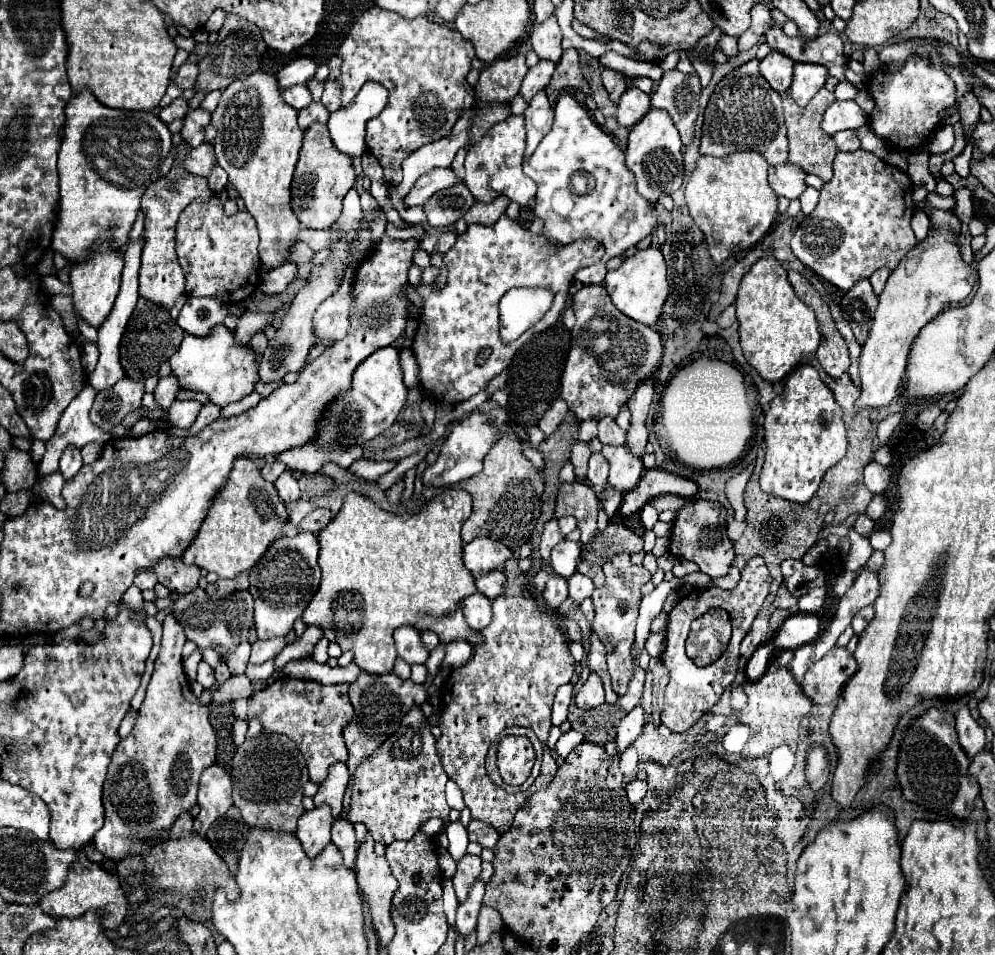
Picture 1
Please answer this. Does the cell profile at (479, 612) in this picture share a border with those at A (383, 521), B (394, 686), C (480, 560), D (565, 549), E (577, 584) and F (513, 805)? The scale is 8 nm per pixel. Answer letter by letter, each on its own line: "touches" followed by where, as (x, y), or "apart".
A: touches (466, 596)
B: apart
C: apart
D: apart
E: apart
F: touches (491, 616)

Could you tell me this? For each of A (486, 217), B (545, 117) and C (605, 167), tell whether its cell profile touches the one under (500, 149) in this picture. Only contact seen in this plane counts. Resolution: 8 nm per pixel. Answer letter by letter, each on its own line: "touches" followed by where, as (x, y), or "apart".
A: touches (494, 198)
B: touches (525, 135)
C: touches (532, 181)

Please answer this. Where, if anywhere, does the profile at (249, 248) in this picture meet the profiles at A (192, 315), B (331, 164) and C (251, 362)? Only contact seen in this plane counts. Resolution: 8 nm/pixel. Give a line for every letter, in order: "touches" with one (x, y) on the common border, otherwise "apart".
A: touches (210, 296)
B: apart
C: apart

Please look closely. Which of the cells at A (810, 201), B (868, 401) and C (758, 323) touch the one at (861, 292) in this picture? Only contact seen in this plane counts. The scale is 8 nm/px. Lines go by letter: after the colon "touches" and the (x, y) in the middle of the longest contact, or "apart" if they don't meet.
A: apart
B: touches (872, 320)
C: apart

